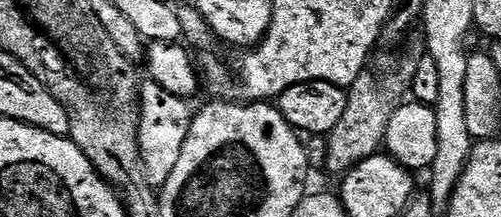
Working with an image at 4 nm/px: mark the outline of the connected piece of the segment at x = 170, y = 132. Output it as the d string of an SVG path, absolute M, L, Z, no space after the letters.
M146 80L140 86L140 117L138 120L138 143L142 146L142 168L150 185L161 188L172 176L172 168L180 160L180 148L184 148L184 140L190 131L192 117L191 103L184 98L172 96L172 92L164 92L160 84Z

